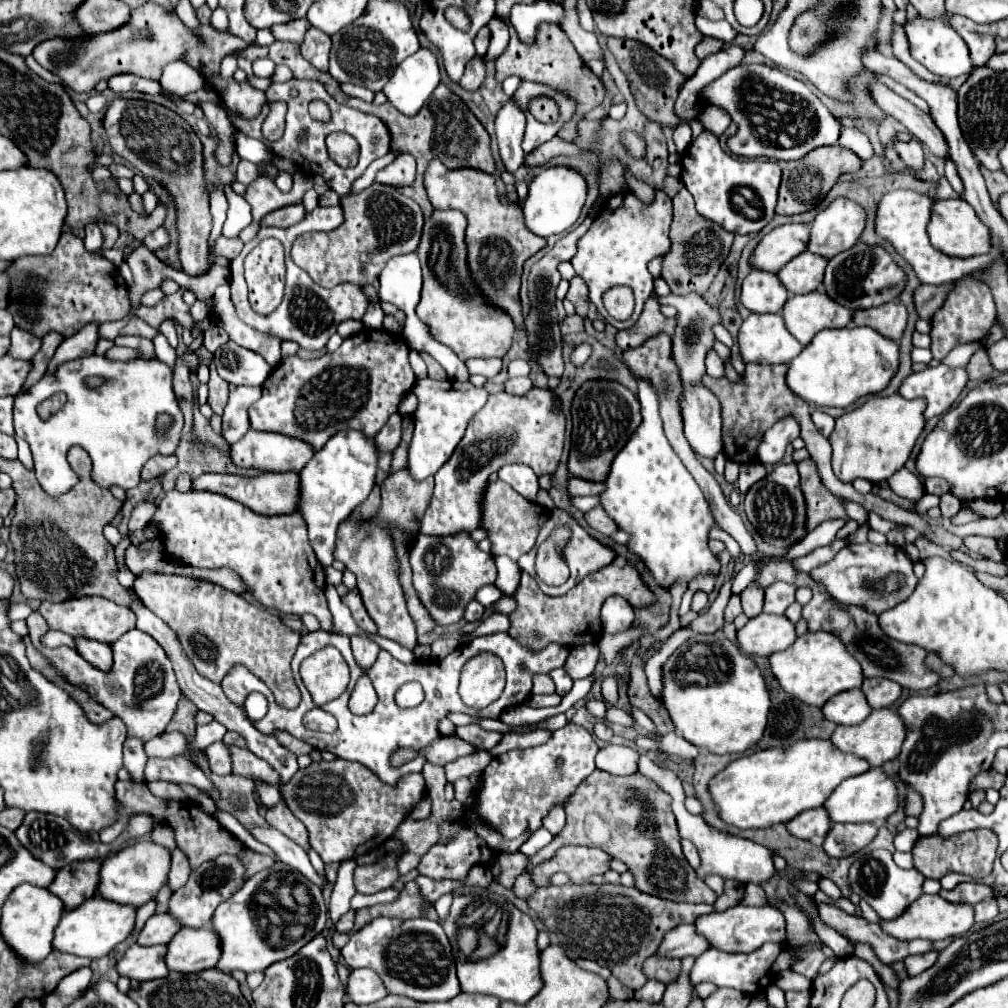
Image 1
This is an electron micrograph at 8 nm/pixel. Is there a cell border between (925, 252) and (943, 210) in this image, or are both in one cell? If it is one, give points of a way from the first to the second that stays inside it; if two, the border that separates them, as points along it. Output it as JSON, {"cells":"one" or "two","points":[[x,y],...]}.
{"cells":"two","points":[[935,200],[931,220],[927,227],[929,239],[934,248],[941,250],[948,256],[960,258],[976,257],[993,252]]}

